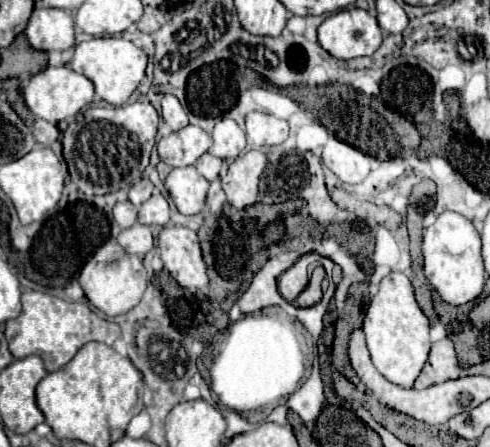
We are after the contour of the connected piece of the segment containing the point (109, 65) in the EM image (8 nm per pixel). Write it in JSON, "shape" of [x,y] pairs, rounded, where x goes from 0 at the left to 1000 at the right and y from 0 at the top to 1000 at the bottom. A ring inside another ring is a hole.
{"shape":[[[208,81],[208,85],[188,85],[176,94],[163,94],[155,103],[151,130],[147,130],[147,157],[159,166],[171,166],[176,174],[188,179],[196,210],[229,233],[229,237],[249,237],[265,210],[282,197],[286,179],[294,174],[302,125],[294,112],[273,103],[269,94],[253,89],[249,81]]]}

